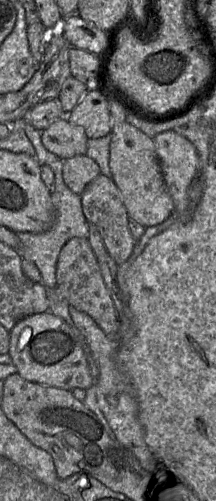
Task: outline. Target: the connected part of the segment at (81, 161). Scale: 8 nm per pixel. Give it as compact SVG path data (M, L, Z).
M77 155L63 161L63 180L75 194L82 195L85 188L100 174L98 164L87 155Z

